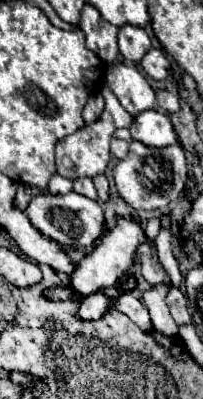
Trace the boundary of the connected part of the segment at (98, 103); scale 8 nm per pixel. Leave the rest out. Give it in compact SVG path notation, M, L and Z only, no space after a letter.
M99 93L91 95L89 101L87 101L87 105L85 105L85 109L83 109L83 119L85 119L85 123L95 121L95 119L101 115L103 105L105 105L105 103L103 103L103 97L101 97Z

